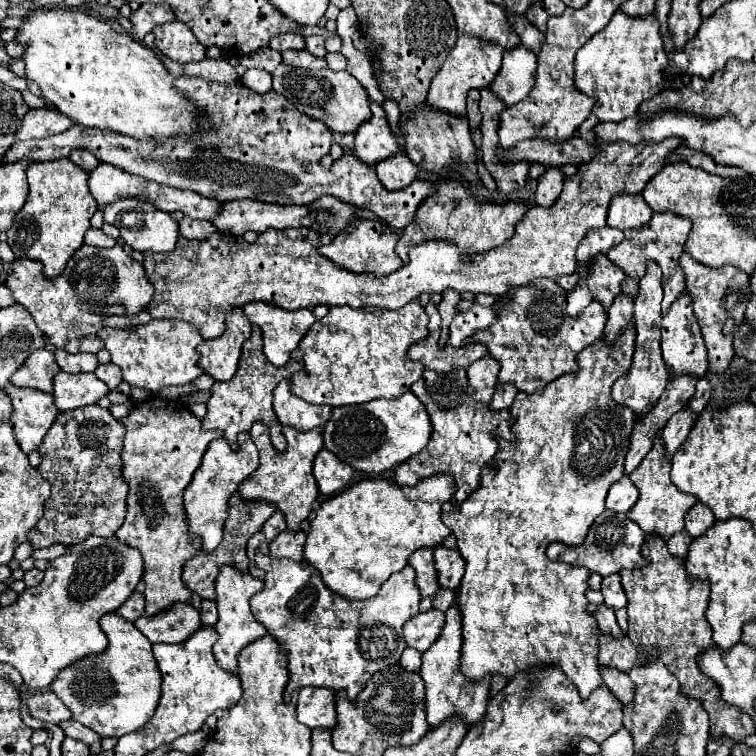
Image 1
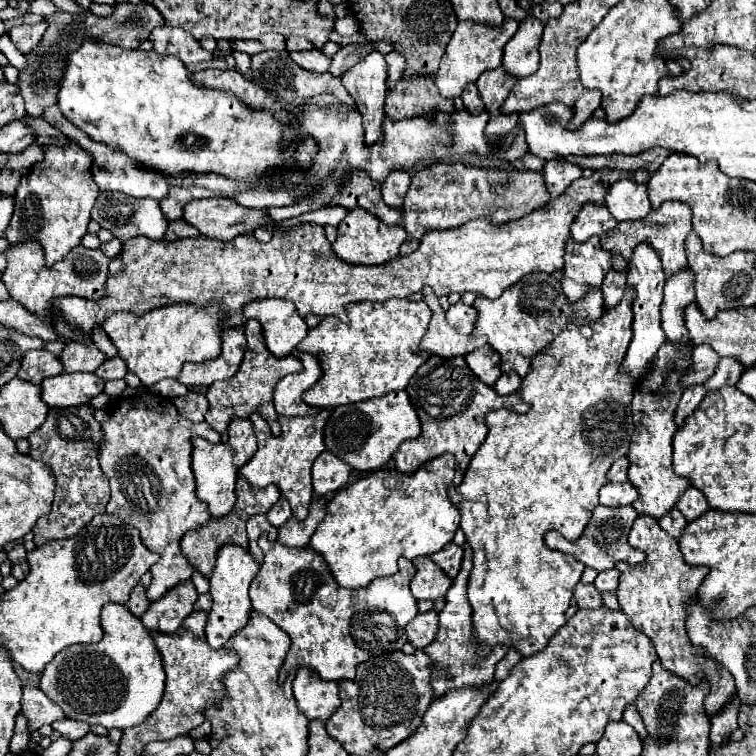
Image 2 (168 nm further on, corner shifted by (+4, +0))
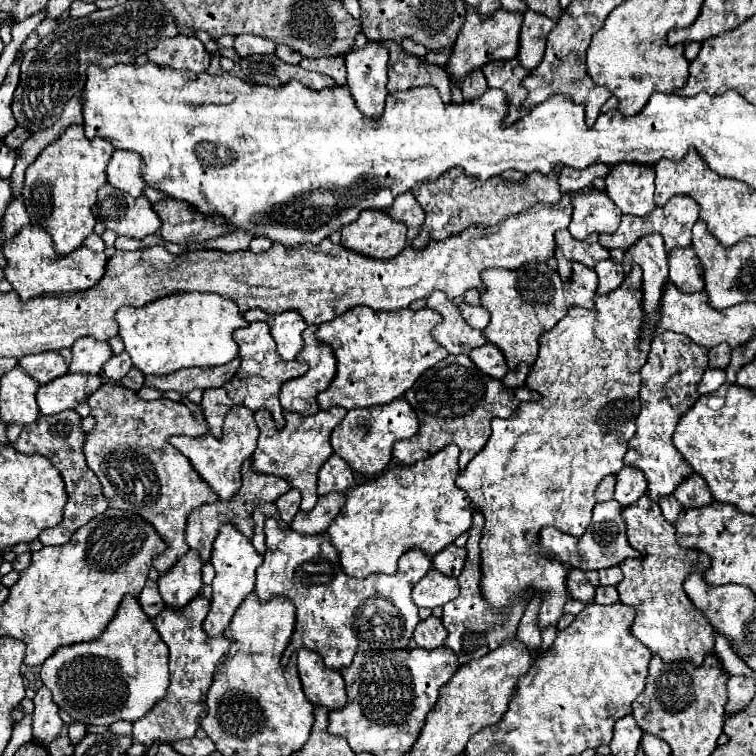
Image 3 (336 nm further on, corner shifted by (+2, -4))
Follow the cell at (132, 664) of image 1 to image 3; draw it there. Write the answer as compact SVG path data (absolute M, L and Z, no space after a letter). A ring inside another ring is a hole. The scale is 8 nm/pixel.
M125 596L103 634L91 642L57 648L41 666L41 680L53 692L53 702L73 720L111 726L117 720L139 720L169 688L169 650L145 616L135 596Z

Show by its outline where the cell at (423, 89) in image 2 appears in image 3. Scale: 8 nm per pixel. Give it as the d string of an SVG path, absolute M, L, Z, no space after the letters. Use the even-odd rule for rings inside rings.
M385 42L385 46L389 50L387 90L391 94L417 86L435 86L445 104L451 102L451 84L445 68L427 64L423 58L407 54L399 42Z

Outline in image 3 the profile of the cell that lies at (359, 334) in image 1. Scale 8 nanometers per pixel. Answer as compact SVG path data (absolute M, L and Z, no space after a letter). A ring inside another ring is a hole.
M355 306L335 320L321 324L317 336L333 346L337 356L337 374L331 386L317 396L319 408L369 408L401 398L425 370L449 356L449 352L433 338L433 328L441 320L441 314L429 308L417 312L409 308L377 312L369 306Z

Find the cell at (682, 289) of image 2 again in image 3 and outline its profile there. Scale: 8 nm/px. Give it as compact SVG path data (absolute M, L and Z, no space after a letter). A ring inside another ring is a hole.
M681 248L669 254L669 280L681 292L701 292L705 288L703 280L703 266L695 254L695 250Z

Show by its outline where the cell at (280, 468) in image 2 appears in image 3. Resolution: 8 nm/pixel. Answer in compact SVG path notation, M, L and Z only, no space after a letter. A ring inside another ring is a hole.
M265 408L257 410L255 420L261 434L257 440L257 450L253 452L253 470L285 478L293 488L301 492L303 496L301 510L311 510L317 504L317 472L325 464L325 460L333 454L329 436L333 428L345 418L345 414L347 414L345 408L319 410L317 414L311 414L311 416L287 412L285 426L277 430L271 414Z

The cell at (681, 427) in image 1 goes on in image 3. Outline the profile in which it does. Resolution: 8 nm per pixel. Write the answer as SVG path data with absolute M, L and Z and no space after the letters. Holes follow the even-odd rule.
M707 368L705 370L705 374L703 374L703 380L701 380L701 384L699 384L699 392L701 394L711 394L711 392L715 392L721 384L725 384L725 370L723 368Z

